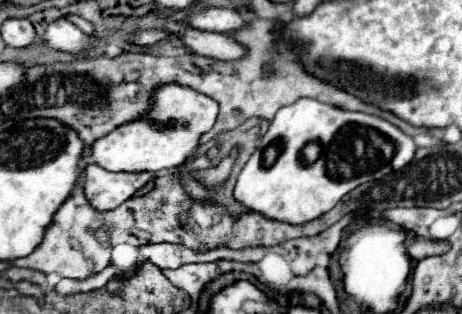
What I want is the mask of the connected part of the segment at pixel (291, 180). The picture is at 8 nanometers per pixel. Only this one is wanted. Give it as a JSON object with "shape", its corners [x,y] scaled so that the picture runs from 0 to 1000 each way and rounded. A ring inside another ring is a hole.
{"shape":[[[647,315],[600,354],[552,487],[517,551],[509,634],[578,697],[665,710],[716,672],[768,596],[877,532],[898,475],[898,449],[842,385],[747,354],[686,315]],[[673,449],[695,462],[695,494],[682,519],[660,519],[652,481]]]}

